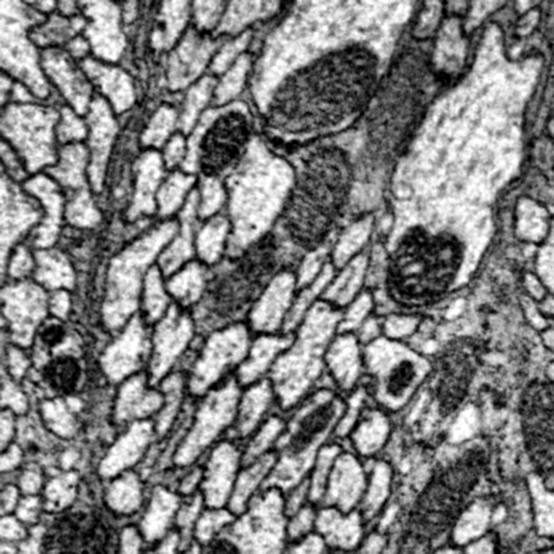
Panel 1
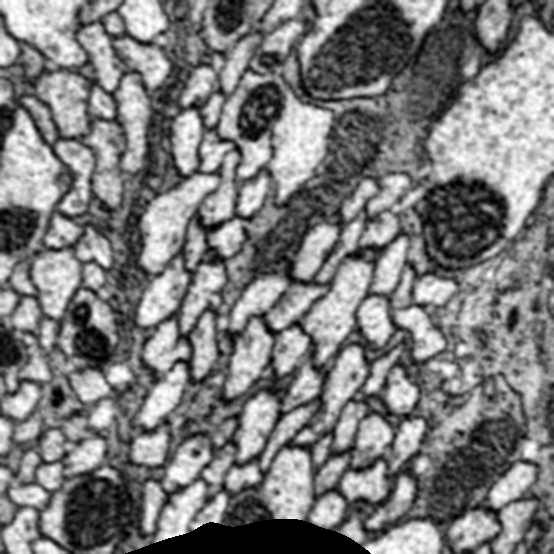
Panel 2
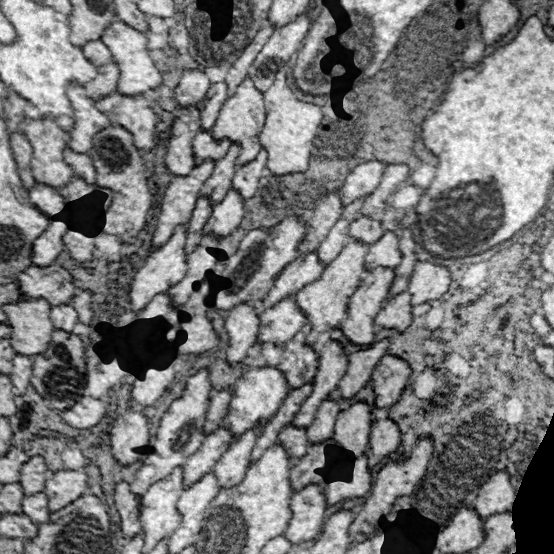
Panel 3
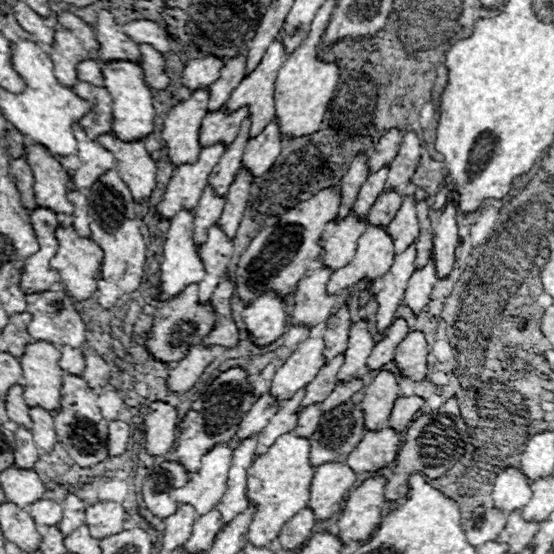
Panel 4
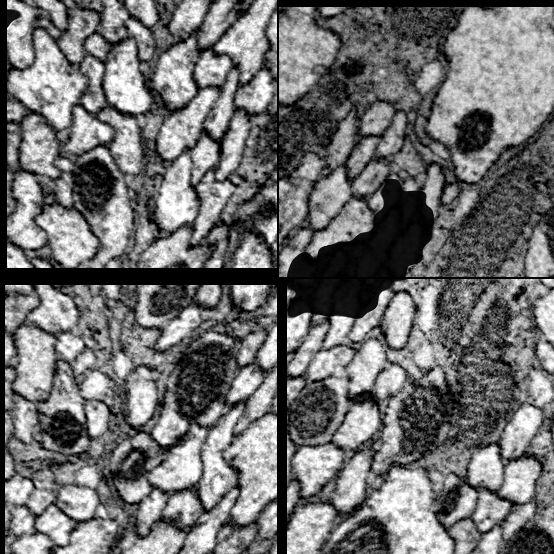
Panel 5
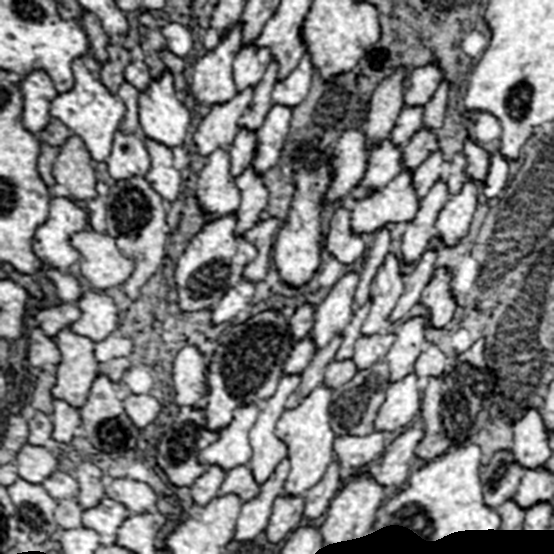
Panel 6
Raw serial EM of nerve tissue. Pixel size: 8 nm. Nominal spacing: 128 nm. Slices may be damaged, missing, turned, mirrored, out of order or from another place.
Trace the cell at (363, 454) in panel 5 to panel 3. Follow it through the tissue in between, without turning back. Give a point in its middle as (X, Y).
(334, 542)

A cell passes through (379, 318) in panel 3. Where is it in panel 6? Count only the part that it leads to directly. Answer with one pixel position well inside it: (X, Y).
(457, 216)

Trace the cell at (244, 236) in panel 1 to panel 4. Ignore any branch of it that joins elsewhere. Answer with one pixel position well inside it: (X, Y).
(304, 91)

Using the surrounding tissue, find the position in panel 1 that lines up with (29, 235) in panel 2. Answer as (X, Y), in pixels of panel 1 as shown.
(0, 279)

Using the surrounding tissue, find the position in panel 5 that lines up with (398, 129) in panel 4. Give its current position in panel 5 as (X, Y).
(380, 118)

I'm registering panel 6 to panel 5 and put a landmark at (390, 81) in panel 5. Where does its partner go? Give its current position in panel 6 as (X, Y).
(422, 66)

